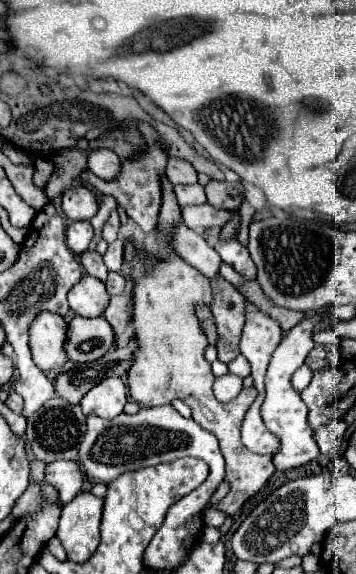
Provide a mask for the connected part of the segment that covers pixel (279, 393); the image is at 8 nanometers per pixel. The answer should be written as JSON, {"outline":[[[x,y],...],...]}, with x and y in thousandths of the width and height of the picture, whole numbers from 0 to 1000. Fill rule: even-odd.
{"outline":[[[890,547],[862,556],[851,556],[840,566],[829,566],[778,601],[778,608],[761,618],[756,639],[750,639],[750,657],[744,657],[744,678],[750,678],[750,692],[733,706],[733,726],[744,744],[772,754],[789,765],[789,786],[778,789],[778,796],[767,800],[778,821],[812,821],[812,817],[834,817],[846,810],[862,810],[868,803],[879,803],[896,793],[896,779],[879,765],[879,751],[862,740],[862,706],[846,699],[846,685],[817,671],[817,653],[851,636],[857,622],[868,618],[868,611],[885,605],[874,584],[885,566],[910,552],[910,547]]]}

